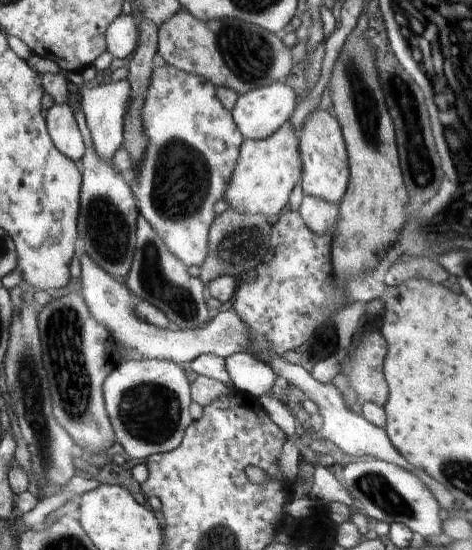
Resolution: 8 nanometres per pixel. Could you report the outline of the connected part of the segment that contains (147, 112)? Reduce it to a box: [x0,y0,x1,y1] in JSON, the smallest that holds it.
[127,64,244,268]

